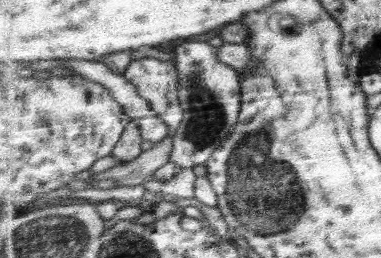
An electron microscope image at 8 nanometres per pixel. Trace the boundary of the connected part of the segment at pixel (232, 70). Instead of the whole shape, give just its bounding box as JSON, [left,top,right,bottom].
[171,41,243,168]

